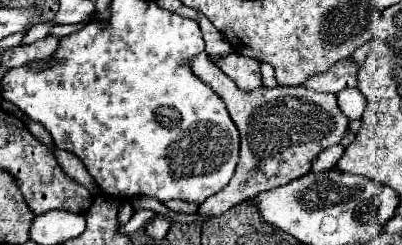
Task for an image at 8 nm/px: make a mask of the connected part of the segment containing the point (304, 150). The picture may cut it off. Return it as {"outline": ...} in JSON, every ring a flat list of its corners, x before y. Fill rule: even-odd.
{"outline":[[206,53,194,57,192,71,222,97,240,131,240,161,232,181,198,207,198,213,206,219,220,217,234,205,262,191,282,187,310,173,312,159,322,149,338,145,348,131,348,117,338,109,336,95,316,93,308,87,260,87,254,91,240,91,232,79,216,69]]}

